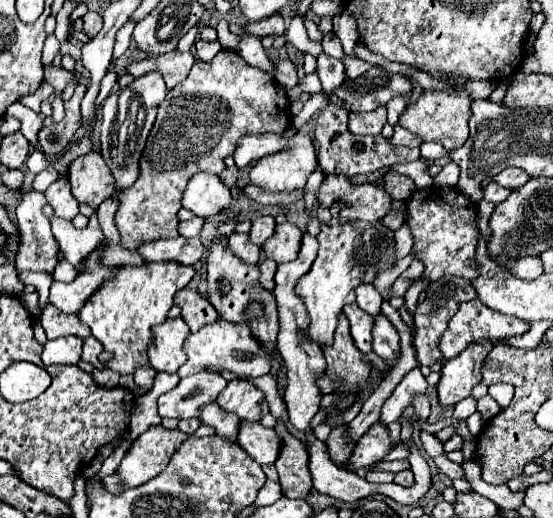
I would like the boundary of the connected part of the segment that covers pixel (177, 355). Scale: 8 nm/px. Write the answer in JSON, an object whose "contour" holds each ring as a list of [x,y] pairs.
{"contour":[[[168,318],[164,324],[152,328],[154,344],[148,348],[150,366],[158,372],[176,372],[184,362],[186,354],[182,350],[184,340],[188,338],[190,328],[178,318]]]}

